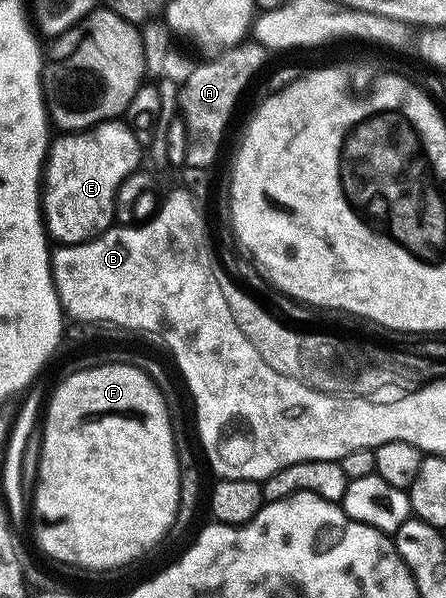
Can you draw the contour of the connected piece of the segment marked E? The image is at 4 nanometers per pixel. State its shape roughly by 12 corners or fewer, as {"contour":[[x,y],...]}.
{"contour":[[120,121],[57,136],[42,168],[57,244],[113,226],[141,166]]}

